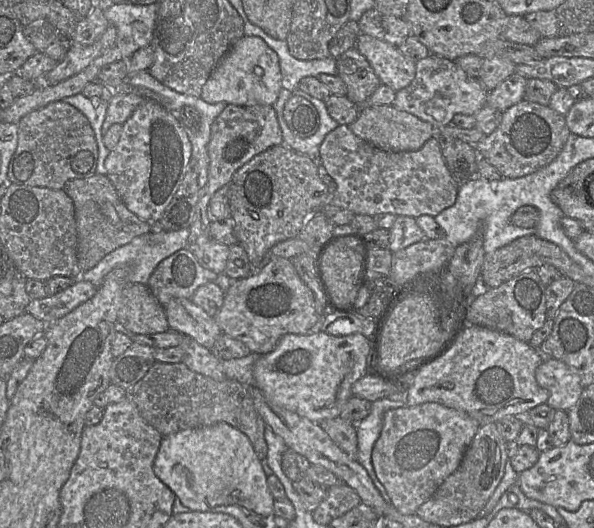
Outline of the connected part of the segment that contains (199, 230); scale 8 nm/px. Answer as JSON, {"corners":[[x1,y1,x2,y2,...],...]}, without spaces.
{"corners":[[226,105,211,124,211,135,208,143,208,178,205,186,199,189,195,217,189,227,188,245,194,244,201,236,210,237,210,221,207,215,207,208,214,193,221,187,228,185,233,174,254,156,279,144,283,144,283,136,277,113,273,106]]}

